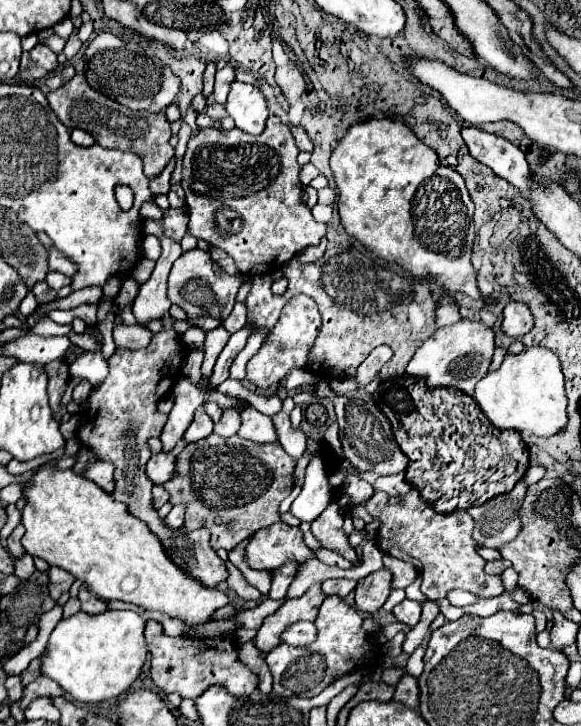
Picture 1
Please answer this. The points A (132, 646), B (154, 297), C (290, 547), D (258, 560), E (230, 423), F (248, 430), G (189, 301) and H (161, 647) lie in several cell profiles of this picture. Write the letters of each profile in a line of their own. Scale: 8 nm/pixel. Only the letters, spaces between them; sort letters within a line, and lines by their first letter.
A
B
C D
E
F
G
H

